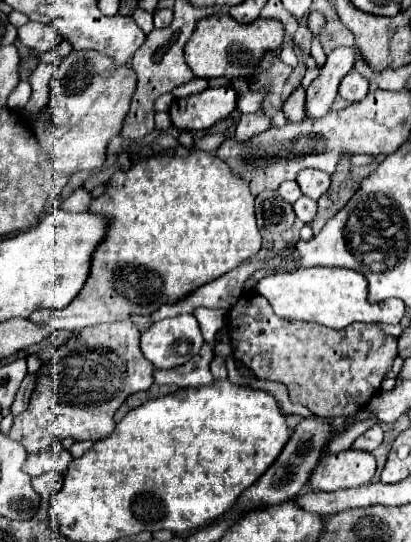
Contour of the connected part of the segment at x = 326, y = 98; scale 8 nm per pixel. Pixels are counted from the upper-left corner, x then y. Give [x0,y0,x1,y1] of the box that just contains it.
[307,46,357,118]

